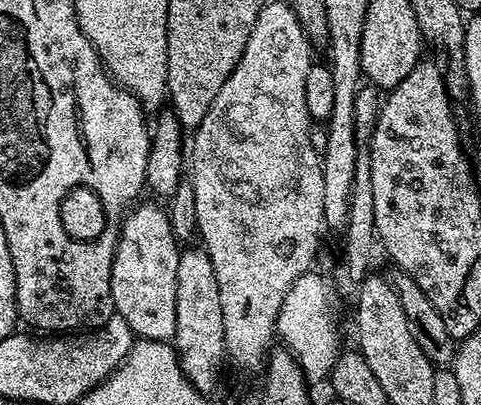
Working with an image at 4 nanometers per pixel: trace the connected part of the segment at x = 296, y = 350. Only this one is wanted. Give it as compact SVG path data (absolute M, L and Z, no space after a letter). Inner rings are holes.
M317 272L301 274L301 278L293 282L289 294L285 294L285 302L281 302L275 323L278 339L283 339L282 347L299 361L304 376L312 385L322 380L324 383L330 377L341 351L339 328L335 325L335 296Z

